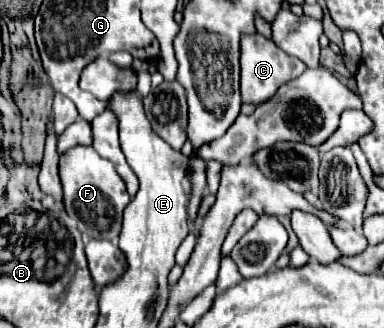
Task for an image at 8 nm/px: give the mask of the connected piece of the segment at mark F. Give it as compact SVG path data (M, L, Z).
M74 147L60 157L60 179L64 187L66 213L76 221L82 239L86 243L92 239L116 241L122 227L122 213L130 203L130 195L124 181L114 171L114 165L102 159L94 147Z

